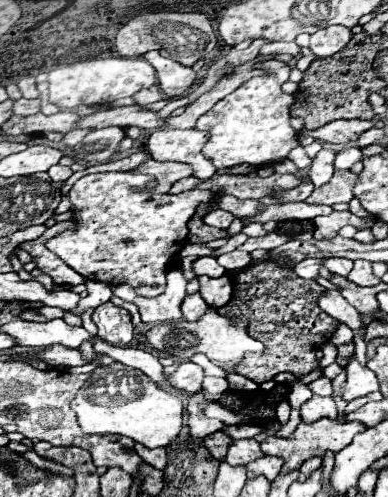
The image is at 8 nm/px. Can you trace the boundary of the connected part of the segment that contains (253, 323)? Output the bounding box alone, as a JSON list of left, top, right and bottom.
[219,259,339,383]

